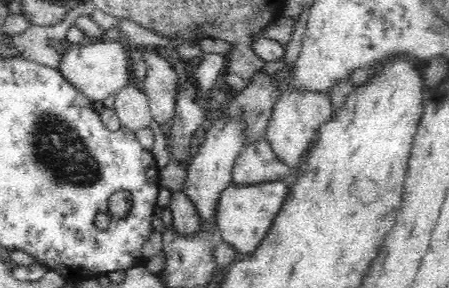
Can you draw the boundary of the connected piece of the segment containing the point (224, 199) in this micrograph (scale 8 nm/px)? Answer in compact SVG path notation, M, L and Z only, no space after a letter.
M282 180L245 185L229 182L229 185L219 195L218 209L215 213L215 230L217 230L219 242L223 241L223 243L231 245L241 255L252 254L269 231L274 217L281 209L285 195L289 193L289 186Z

